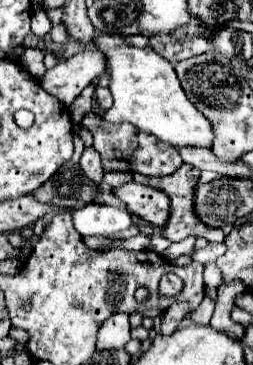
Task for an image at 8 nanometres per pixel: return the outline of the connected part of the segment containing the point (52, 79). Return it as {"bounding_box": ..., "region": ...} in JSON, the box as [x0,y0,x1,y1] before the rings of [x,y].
{"bounding_box":[40,51,106,107],"region":[[[82,51],[58,63],[54,69],[48,69],[44,77],[40,77],[40,83],[48,89],[48,93],[60,97],[60,101],[70,107],[80,91],[104,71],[106,57],[102,51]]]}

